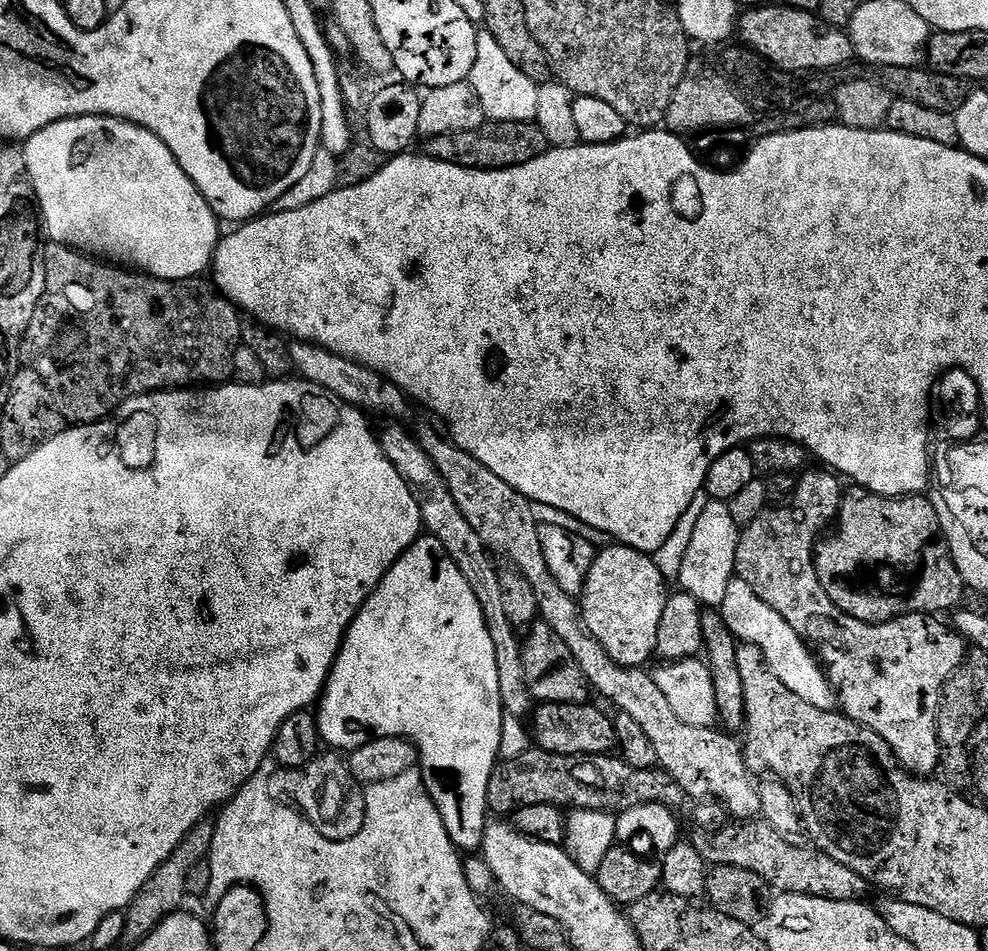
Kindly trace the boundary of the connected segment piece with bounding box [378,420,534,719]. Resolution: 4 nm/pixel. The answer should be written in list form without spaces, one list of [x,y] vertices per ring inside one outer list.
[[[389,421],[383,430],[380,430],[378,439],[383,446],[384,453],[394,463],[403,480],[410,486],[414,500],[420,507],[420,520],[423,529],[431,536],[438,538],[446,552],[450,554],[462,572],[463,578],[469,583],[474,592],[478,604],[482,608],[483,617],[486,620],[487,630],[490,638],[493,639],[495,658],[498,667],[498,686],[502,697],[504,711],[509,716],[516,716],[525,719],[533,709],[534,701],[528,690],[528,679],[526,678],[525,666],[522,665],[521,654],[523,652],[522,642],[517,629],[510,623],[503,609],[502,588],[500,572],[495,568],[495,561],[488,551],[488,548],[478,537],[474,528],[463,517],[446,485],[446,480],[438,470],[428,449],[423,443],[410,434],[409,430],[400,425],[399,421]]]

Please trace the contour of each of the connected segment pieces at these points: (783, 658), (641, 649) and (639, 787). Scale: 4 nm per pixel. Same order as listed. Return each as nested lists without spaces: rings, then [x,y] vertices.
[[[739,578],[732,579],[718,611],[726,626],[730,626],[730,630],[736,635],[737,641],[753,644],[758,646],[758,650],[762,650],[770,670],[778,674],[778,682],[782,682],[786,690],[794,690],[794,694],[810,702],[810,706],[825,710],[837,707],[838,697],[811,647],[797,634],[794,626],[790,626],[790,622],[786,622],[786,618],[782,618],[778,610],[766,606],[766,602],[762,602],[762,598],[758,598],[758,594],[754,594],[754,590],[750,590],[746,582]]]
[[[612,542],[609,545],[609,548],[601,547],[597,551],[590,566],[584,590],[578,597],[580,611],[588,633],[598,640],[610,659],[627,668],[644,668],[647,660],[656,656],[658,625],[662,623],[662,610],[666,610],[670,588],[664,585],[664,576],[649,553],[628,548],[619,542]]]
[[[535,746],[518,754],[518,758],[500,760],[490,774],[488,787],[488,811],[495,815],[497,812],[500,818],[517,812],[522,806],[539,804],[554,804],[568,810],[581,808],[619,814],[639,804],[666,804],[676,810],[685,800],[684,791],[659,766],[640,770],[632,768],[616,754],[567,756],[544,752]]]

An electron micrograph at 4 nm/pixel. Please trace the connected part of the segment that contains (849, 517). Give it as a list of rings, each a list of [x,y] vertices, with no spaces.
[[[859,486],[845,491],[844,499],[840,501],[840,515],[834,521],[836,532],[829,531],[817,543],[815,551],[818,582],[822,582],[822,590],[826,590],[830,602],[834,602],[838,610],[867,624],[885,624],[897,620],[899,616],[919,612],[951,613],[963,605],[960,603],[966,593],[964,579],[962,574],[958,574],[952,551],[944,540],[944,533],[940,531],[935,503],[926,497],[924,494],[879,496]]]

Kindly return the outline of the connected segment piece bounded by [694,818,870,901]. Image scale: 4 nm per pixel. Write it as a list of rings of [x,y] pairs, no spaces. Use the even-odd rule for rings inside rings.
[[[763,819],[729,822],[717,832],[697,831],[694,845],[700,851],[708,866],[738,866],[742,870],[750,870],[750,874],[758,874],[768,883],[769,888],[777,893],[802,894],[827,900],[859,901],[864,891],[870,888],[850,866],[842,866],[842,862],[834,862],[830,854],[821,852],[815,846],[791,844],[778,834]]]

